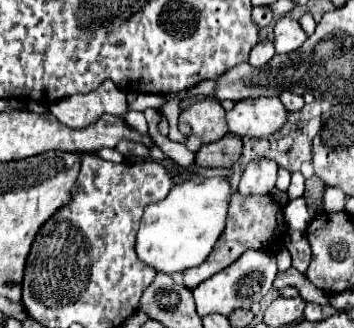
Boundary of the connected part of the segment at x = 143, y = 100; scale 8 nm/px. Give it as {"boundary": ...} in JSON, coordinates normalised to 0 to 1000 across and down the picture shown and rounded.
{"boundary":[[[395,287],[373,317],[362,317],[367,335],[412,335],[412,329],[441,329],[452,335],[469,311],[469,293],[452,287]]]}

